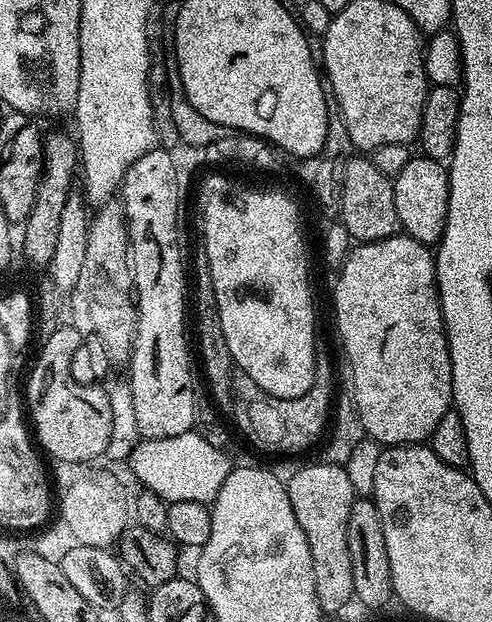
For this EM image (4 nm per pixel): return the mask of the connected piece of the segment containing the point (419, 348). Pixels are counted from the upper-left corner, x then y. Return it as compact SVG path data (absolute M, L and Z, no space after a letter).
M401 232L386 240L353 245L338 273L332 306L336 309L336 330L352 369L350 381L365 435L384 448L427 443L438 420L453 405L452 365L440 293L436 291L433 251Z

